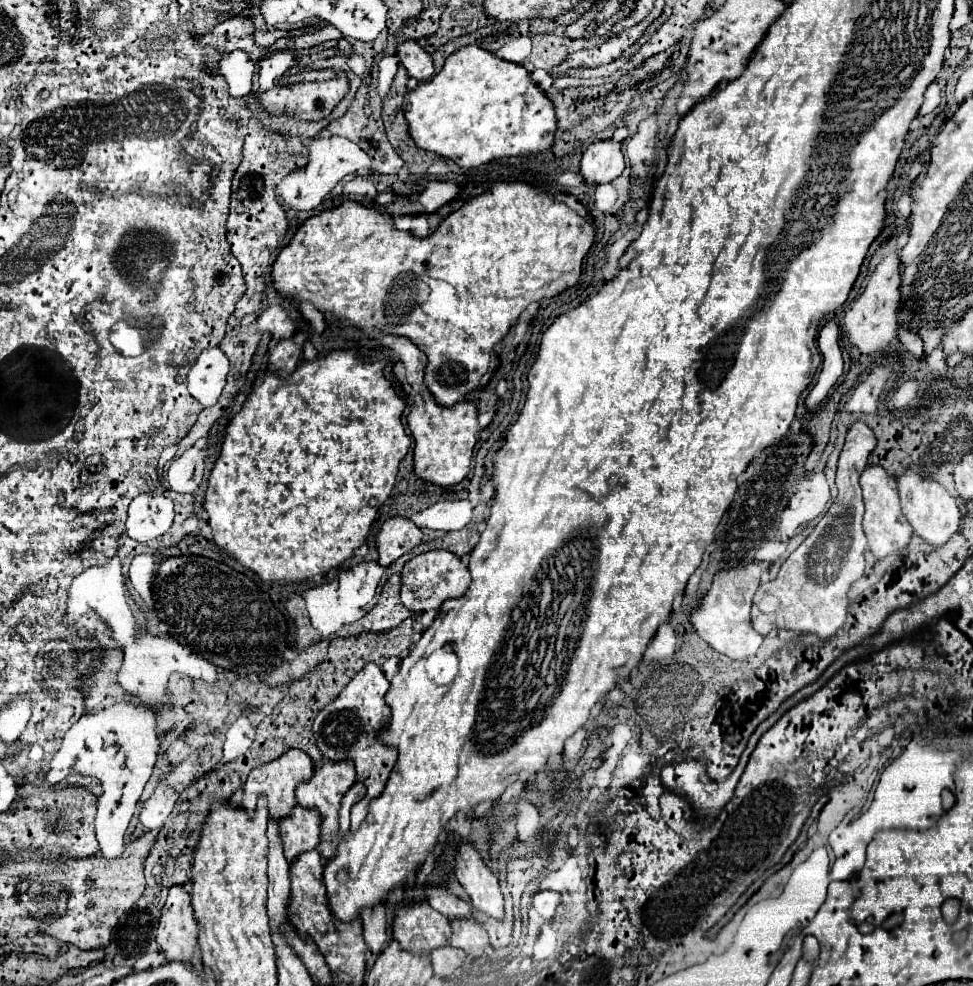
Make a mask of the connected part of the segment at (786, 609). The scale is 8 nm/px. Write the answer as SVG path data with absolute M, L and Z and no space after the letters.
M855 421L849 427L837 469L839 495L813 533L783 563L779 575L771 583L759 585L753 597L751 623L759 635L765 637L771 629L793 629L827 639L835 635L839 627L843 627L849 605L847 591L863 575L865 567L863 553L867 541L861 525L865 507L861 499L859 475L867 467L867 457L875 445L877 437L863 421Z

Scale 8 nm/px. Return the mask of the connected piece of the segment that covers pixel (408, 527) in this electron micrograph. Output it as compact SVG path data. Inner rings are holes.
M393 517L383 523L375 537L375 545L379 551L377 563L381 567L389 567L393 561L397 561L401 555L411 551L421 543L421 529L415 527L409 519Z

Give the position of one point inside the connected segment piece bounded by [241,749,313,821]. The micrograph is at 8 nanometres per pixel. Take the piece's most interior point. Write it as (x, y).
(278, 779)

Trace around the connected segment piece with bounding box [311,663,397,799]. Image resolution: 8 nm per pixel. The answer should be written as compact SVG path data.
M369 663L361 673L353 677L353 681L343 689L343 693L329 703L313 721L313 737L315 745L323 757L329 761L353 761L357 769L357 781L367 787L367 795L371 799L379 797L385 789L389 773L397 761L397 751L393 747L383 747L377 739L377 733L385 729L389 723L389 707L385 705L385 693L389 683L375 663Z

